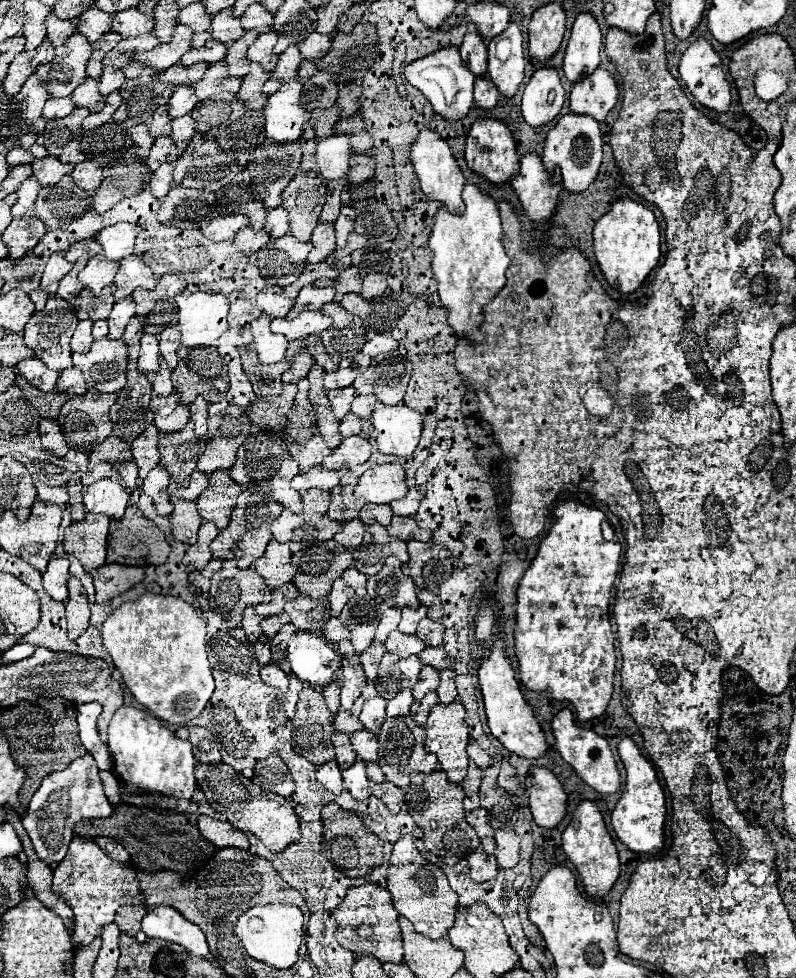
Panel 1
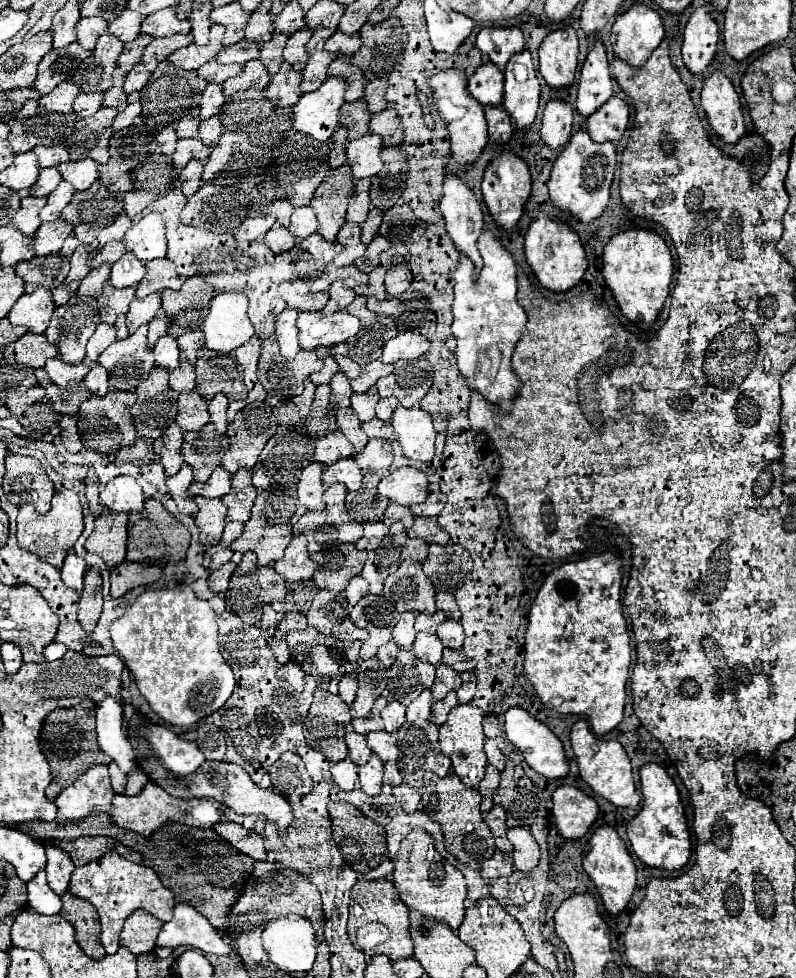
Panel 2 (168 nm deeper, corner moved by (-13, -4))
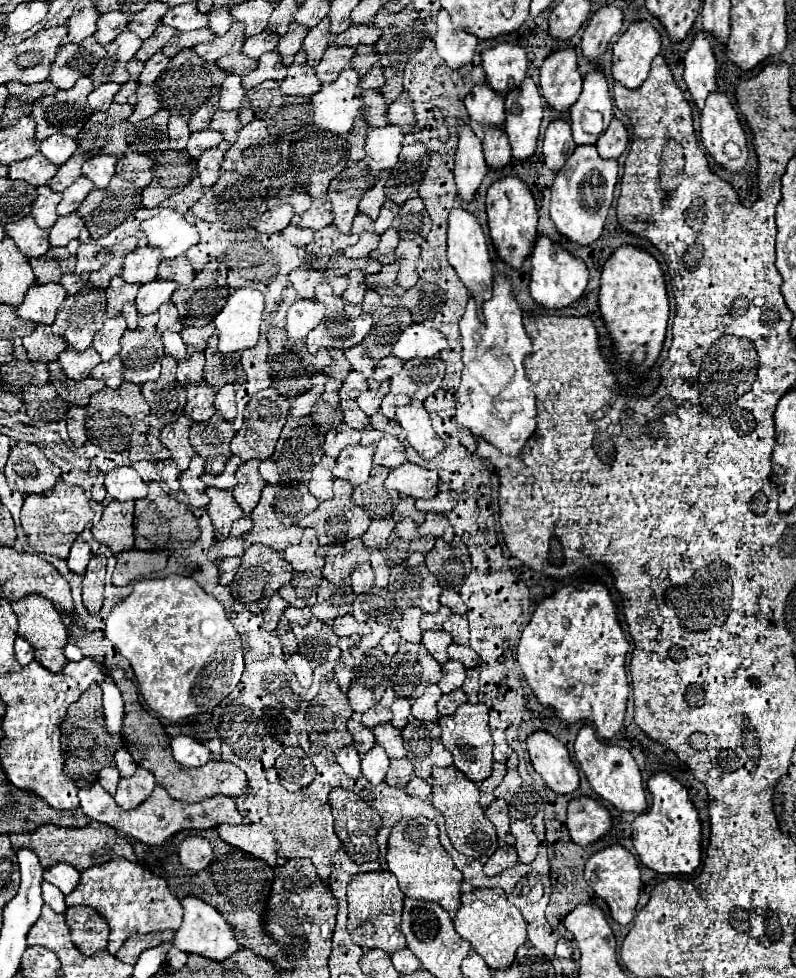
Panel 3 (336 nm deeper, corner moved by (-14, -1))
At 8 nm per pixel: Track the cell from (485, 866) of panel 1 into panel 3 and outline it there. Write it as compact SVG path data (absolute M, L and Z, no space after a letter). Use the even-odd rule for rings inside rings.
M502 845L496 849L496 853L486 861L484 865L484 873L486 875L498 875L500 871L508 869L508 867L514 867L518 863L518 855L516 855L516 849L510 847L510 845Z

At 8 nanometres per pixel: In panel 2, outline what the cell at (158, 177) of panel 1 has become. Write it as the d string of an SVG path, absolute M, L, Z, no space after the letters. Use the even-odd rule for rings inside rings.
M191 160L179 174L179 188L183 190L185 196L193 196L199 186L203 184L201 182L201 174L203 174L203 164L199 160Z

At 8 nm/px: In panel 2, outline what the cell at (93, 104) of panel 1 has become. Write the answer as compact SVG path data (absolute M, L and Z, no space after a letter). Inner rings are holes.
M119 68L115 70L113 74L113 86L105 92L105 100L103 100L103 106L109 106L109 108L115 108L115 110L125 110L127 106L127 94L123 90L123 82L125 82L125 72L121 72Z

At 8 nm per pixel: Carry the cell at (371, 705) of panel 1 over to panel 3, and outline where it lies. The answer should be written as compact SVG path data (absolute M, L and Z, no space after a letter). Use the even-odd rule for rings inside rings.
M396 699L392 705L390 705L390 711L392 711L392 725L402 729L404 723L410 721L410 701L408 699Z

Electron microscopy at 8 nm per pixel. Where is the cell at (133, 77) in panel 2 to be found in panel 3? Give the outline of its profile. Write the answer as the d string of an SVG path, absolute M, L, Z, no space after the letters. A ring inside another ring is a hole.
M160 51L154 53L154 55L144 63L144 69L142 69L142 73L140 73L138 83L154 83L156 77L166 69L168 61L170 61L170 59L164 57Z

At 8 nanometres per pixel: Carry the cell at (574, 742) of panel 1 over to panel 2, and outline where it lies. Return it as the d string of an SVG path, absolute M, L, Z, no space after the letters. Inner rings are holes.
M577 720L573 730L571 730L571 746L579 764L579 774L581 778L591 786L591 790L597 796L603 796L611 804L619 808L637 808L641 798L635 790L635 780L633 780L633 768L629 762L629 756L625 748L615 742L615 740L603 740L595 736L585 720Z

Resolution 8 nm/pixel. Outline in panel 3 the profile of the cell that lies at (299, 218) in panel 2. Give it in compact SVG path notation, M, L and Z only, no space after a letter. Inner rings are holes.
M314 199L310 209L302 213L300 227L308 229L322 229L332 223L332 211L330 211L330 201L328 199Z

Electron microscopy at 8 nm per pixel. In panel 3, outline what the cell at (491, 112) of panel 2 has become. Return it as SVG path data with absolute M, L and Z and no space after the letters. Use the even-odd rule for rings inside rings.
M486 127L484 129L484 157L490 169L504 167L512 161L508 135L504 135L504 127Z

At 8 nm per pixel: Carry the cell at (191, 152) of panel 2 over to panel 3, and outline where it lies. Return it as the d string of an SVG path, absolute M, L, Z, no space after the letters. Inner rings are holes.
M196 131L190 135L188 139L188 145L186 145L186 151L192 159L198 159L202 155L202 151L206 149L212 149L212 147L218 147L222 141L222 137L210 133L210 131Z

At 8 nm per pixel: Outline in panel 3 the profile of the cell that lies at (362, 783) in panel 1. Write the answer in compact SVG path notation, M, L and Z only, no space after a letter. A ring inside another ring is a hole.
M376 745L368 755L362 757L362 773L372 785L384 781L388 773L388 765L390 765L390 759L380 745Z

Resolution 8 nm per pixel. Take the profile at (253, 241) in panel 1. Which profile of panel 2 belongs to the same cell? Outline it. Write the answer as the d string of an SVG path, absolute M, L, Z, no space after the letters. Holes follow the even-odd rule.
M275 226L273 230L267 232L265 242L269 244L269 248L271 248L275 254L281 254L281 252L291 250L291 248L295 246L297 238L295 238L285 226Z

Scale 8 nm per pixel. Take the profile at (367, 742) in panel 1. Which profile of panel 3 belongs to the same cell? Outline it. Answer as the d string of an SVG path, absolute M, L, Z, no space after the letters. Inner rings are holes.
M384 723L384 725L376 725L374 729L374 737L376 737L376 743L382 745L388 753L388 757L404 757L406 751L404 751L404 745L402 745L402 735L400 735L400 729L392 727L390 723Z

